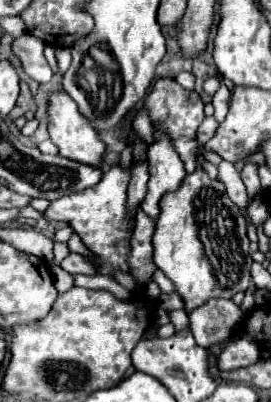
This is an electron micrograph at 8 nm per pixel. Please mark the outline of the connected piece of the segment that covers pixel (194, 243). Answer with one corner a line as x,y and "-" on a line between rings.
196,170
182,180
182,186
176,192
170,192
162,198
162,214
156,222
152,236
154,246
154,264
172,280
176,294
184,300
184,310
190,314
194,308
204,306
210,298
232,298
236,292
244,292
250,284
250,240
246,236
246,216
244,212
228,198
226,188
218,180
210,180
204,170

